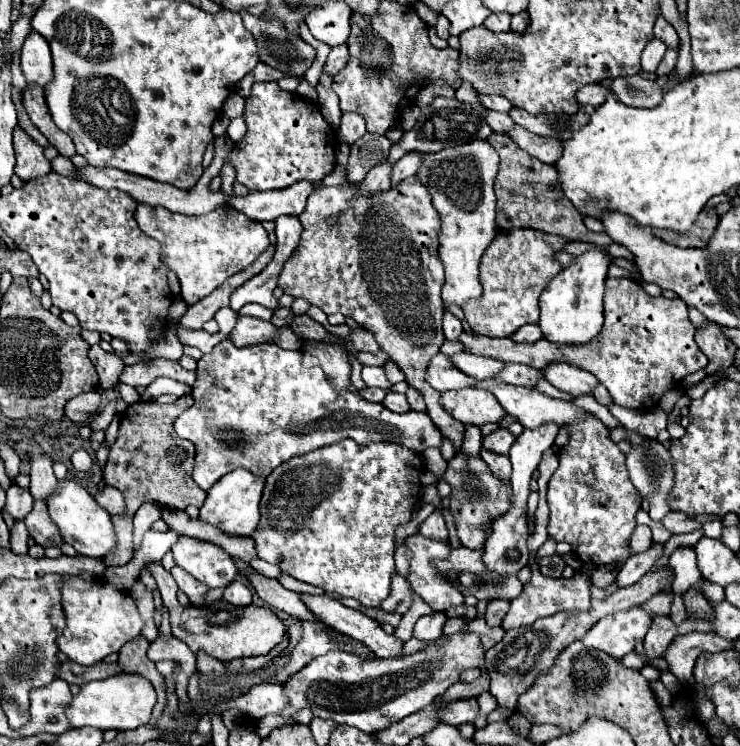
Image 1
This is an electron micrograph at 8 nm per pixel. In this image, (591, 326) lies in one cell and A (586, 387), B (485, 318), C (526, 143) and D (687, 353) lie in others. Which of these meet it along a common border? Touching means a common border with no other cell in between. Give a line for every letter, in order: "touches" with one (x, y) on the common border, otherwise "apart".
A: apart
B: touches (542, 292)
C: apart
D: touches (593, 337)

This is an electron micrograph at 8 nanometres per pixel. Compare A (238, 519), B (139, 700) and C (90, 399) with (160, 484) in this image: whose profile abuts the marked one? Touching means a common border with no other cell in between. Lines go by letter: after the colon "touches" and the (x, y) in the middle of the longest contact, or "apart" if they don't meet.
A: touches (204, 499)
B: apart
C: apart

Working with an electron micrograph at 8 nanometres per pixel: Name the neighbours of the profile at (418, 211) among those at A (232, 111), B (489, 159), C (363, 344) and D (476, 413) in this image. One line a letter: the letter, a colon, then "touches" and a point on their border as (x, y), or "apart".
A: apart
B: touches (437, 237)
C: touches (372, 335)
D: touches (449, 413)

